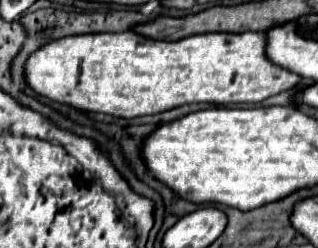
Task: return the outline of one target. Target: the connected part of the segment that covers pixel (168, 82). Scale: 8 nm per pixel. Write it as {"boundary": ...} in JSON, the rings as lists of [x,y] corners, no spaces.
{"boundary":[[[137,32],[121,34],[83,34],[53,40],[29,56],[25,76],[29,86],[57,102],[71,104],[89,112],[103,112],[117,118],[137,118],[147,114],[159,114],[183,104],[257,104],[269,96],[295,88],[301,76],[273,64],[267,54],[267,34],[195,34],[177,42],[153,40]]]}

